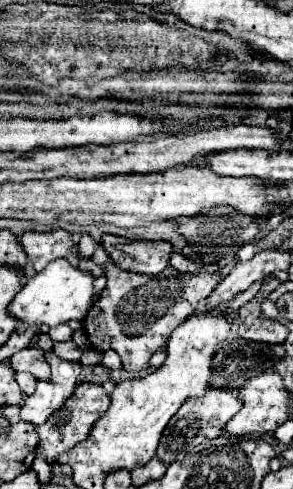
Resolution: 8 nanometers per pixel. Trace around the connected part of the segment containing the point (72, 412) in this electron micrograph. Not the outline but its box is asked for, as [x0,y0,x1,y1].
[37,383,109,463]

